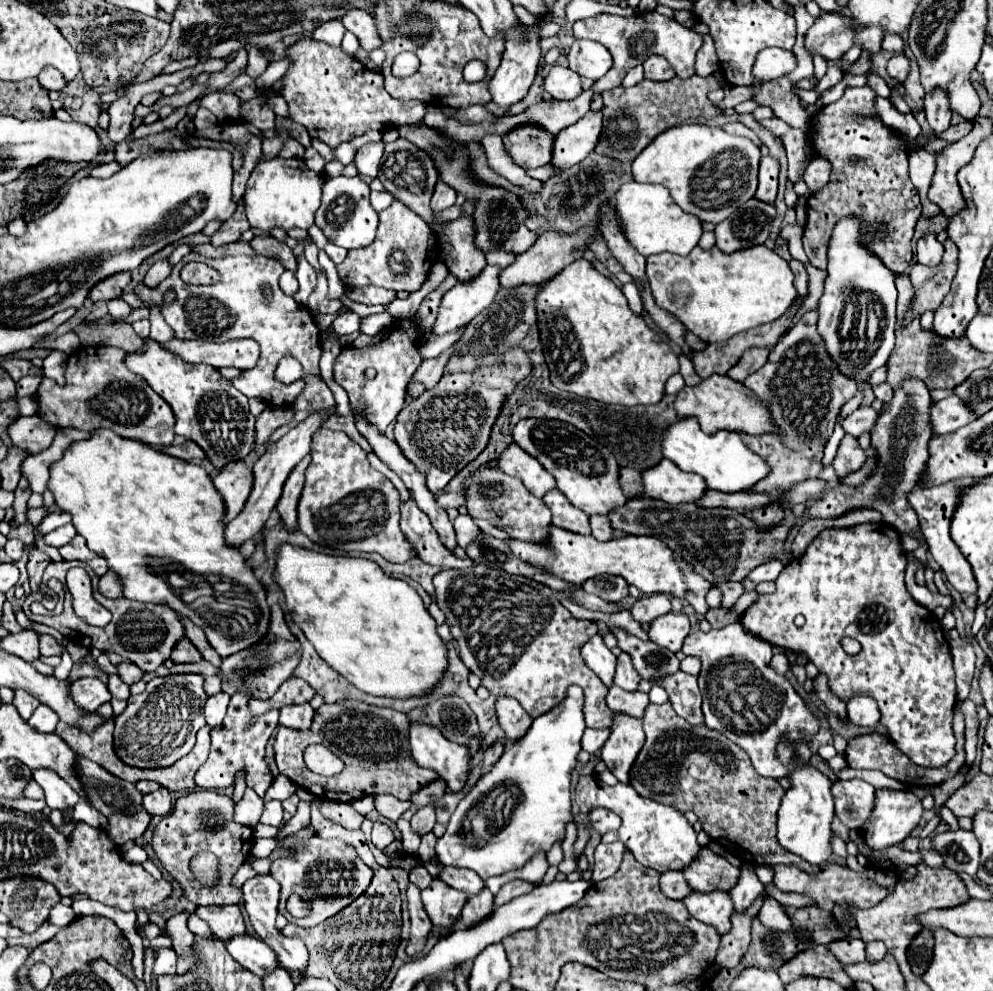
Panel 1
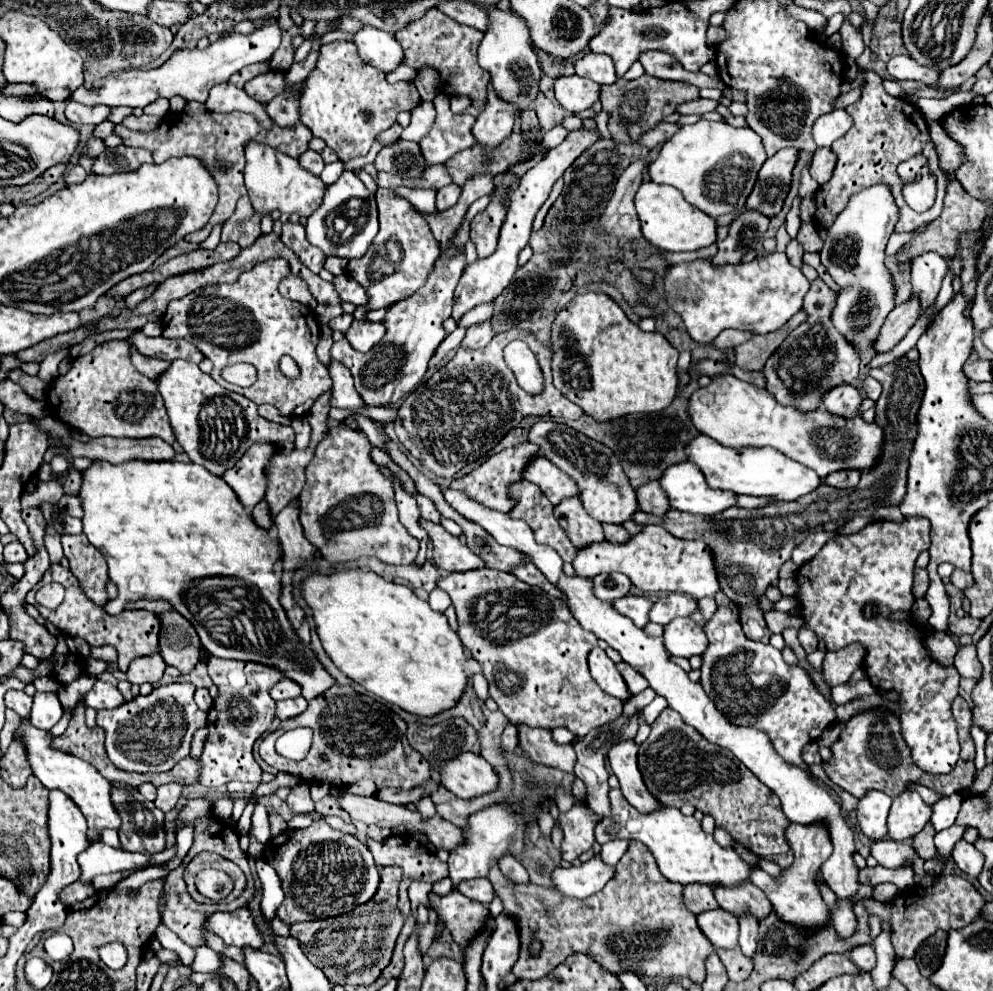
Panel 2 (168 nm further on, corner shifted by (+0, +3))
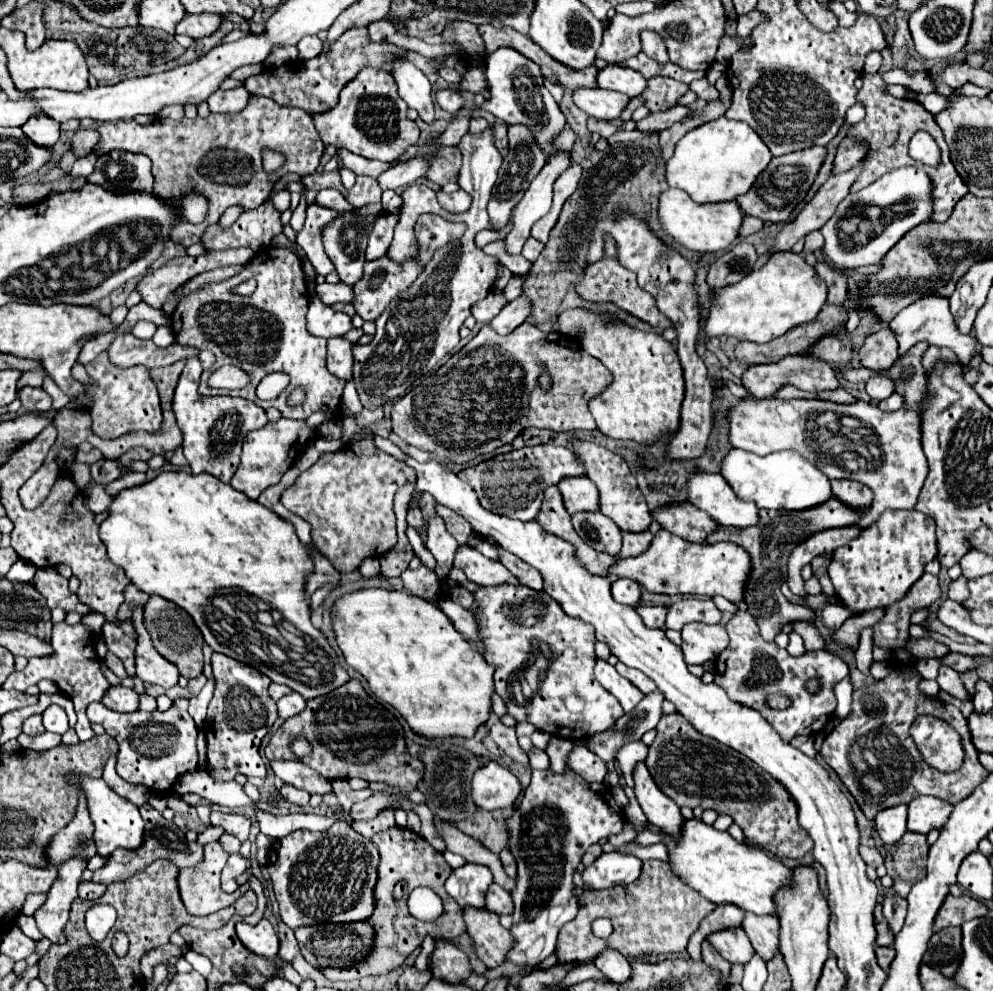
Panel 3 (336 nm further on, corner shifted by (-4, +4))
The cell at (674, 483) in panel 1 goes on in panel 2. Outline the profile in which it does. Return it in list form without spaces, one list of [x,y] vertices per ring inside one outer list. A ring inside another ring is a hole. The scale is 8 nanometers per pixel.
[[[691,462],[665,468],[659,484],[665,490],[669,504],[681,512],[713,516],[729,506],[735,506],[735,494],[709,488],[703,472]]]

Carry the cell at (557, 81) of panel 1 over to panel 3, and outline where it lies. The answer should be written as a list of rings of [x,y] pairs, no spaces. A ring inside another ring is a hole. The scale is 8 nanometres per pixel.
[[[585,87],[573,91],[573,101],[587,115],[603,121],[619,119],[623,109],[629,105],[627,95],[621,95],[617,91],[607,91],[607,89],[585,89]]]

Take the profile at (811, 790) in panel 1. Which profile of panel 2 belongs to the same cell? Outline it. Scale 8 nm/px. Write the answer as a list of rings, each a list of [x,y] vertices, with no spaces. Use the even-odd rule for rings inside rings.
[[[789,824],[785,828],[785,840],[791,846],[795,854],[795,862],[789,870],[783,872],[779,880],[773,880],[767,872],[759,866],[754,866],[750,871],[751,882],[765,892],[765,896],[771,900],[773,910],[777,916],[785,922],[791,922],[801,928],[817,928],[819,924],[827,924],[829,912],[825,908],[825,902],[821,900],[815,876],[821,868],[821,864],[831,856],[831,844],[829,844],[829,832],[825,828],[817,828],[817,824]]]

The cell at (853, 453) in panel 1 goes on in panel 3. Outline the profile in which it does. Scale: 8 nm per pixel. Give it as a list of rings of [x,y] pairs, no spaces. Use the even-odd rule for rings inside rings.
[[[833,479],[831,487],[833,487],[833,495],[837,499],[841,499],[841,503],[845,503],[847,507],[853,507],[857,511],[865,511],[873,503],[873,491],[869,491],[869,487],[865,487],[863,483],[847,481],[847,479],[843,479],[843,481]]]

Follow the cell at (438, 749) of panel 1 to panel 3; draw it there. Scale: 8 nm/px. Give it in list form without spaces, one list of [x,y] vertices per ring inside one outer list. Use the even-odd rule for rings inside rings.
[[[497,763],[477,769],[473,777],[473,801],[487,811],[509,809],[515,805],[523,787],[519,779]]]

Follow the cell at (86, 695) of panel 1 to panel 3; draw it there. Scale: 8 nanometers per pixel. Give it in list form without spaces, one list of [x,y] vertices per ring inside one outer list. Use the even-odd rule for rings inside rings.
[[[123,685],[111,687],[103,697],[103,705],[119,713],[133,713],[139,709],[139,695],[133,689]]]

